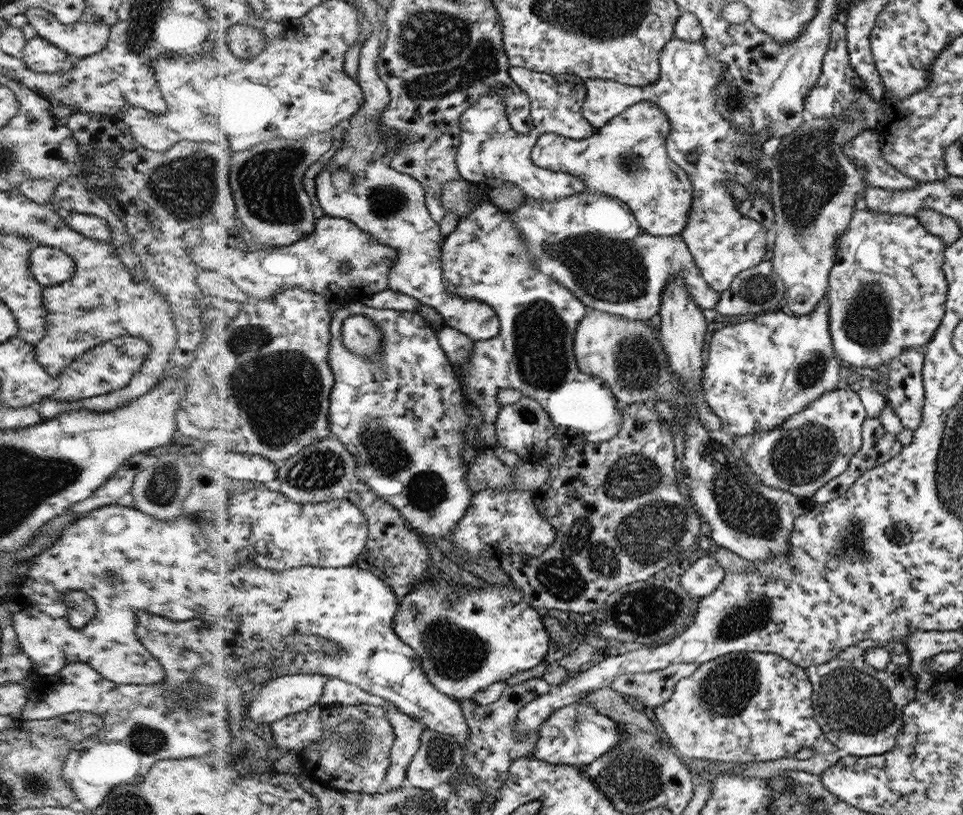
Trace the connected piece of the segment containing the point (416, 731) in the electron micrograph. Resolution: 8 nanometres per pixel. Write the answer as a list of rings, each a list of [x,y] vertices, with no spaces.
[[[398,706],[387,709],[391,723],[395,727],[397,741],[392,751],[392,766],[382,792],[392,792],[409,785],[408,771],[415,756],[421,749],[423,734],[429,726],[421,720],[404,713]]]

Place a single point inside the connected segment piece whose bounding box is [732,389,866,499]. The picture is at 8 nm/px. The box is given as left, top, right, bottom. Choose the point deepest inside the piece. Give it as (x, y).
(815, 446)

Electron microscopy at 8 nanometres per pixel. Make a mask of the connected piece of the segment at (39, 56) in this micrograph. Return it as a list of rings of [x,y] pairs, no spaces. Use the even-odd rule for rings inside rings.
[[[38,36],[27,41],[23,48],[22,60],[28,69],[38,73],[68,71],[75,65],[70,54]]]

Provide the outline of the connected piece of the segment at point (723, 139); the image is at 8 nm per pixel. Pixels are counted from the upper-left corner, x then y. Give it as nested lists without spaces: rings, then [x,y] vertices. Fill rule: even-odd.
[[[674,38],[667,43],[660,82],[630,86],[608,79],[587,79],[587,100],[580,111],[595,128],[610,124],[623,110],[642,101],[654,103],[667,114],[672,126],[667,137],[668,155],[683,167],[694,184],[694,204],[687,228],[680,235],[709,286],[722,295],[742,270],[760,264],[766,254],[766,230],[760,221],[740,212],[739,202],[728,193],[725,180],[735,180],[746,187],[755,180],[755,174],[766,170],[762,144],[768,140],[770,130],[745,133],[717,111],[715,88],[726,73],[725,66],[722,61],[711,58],[703,41]]]

